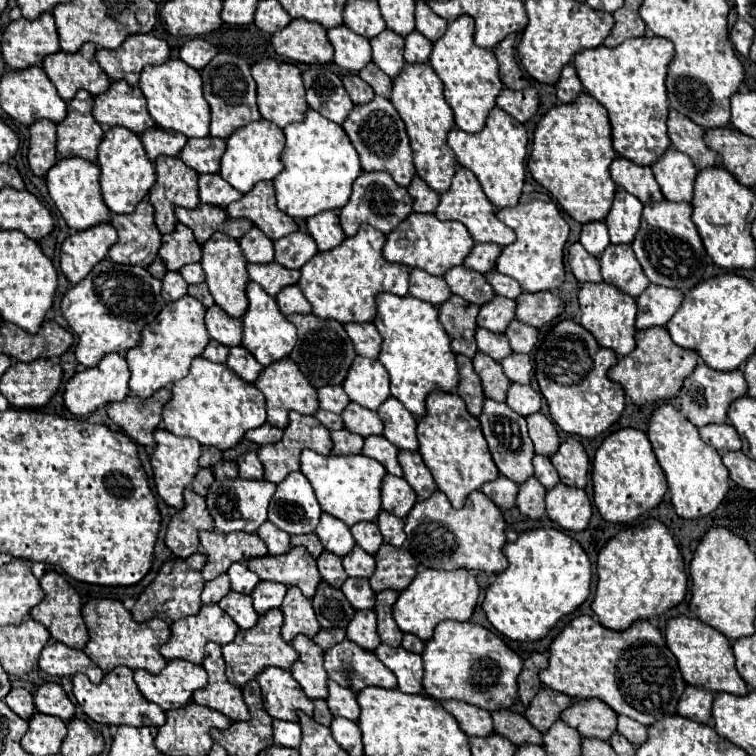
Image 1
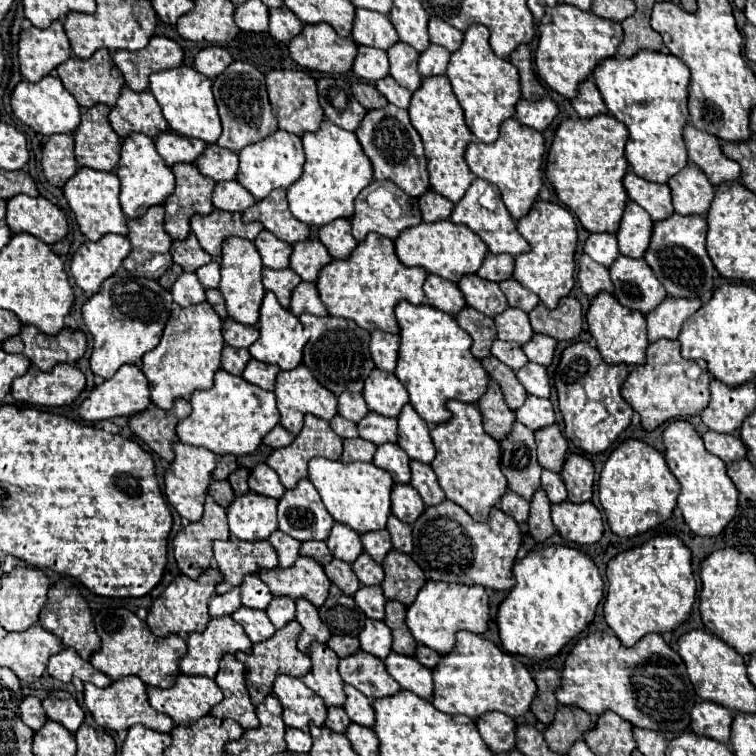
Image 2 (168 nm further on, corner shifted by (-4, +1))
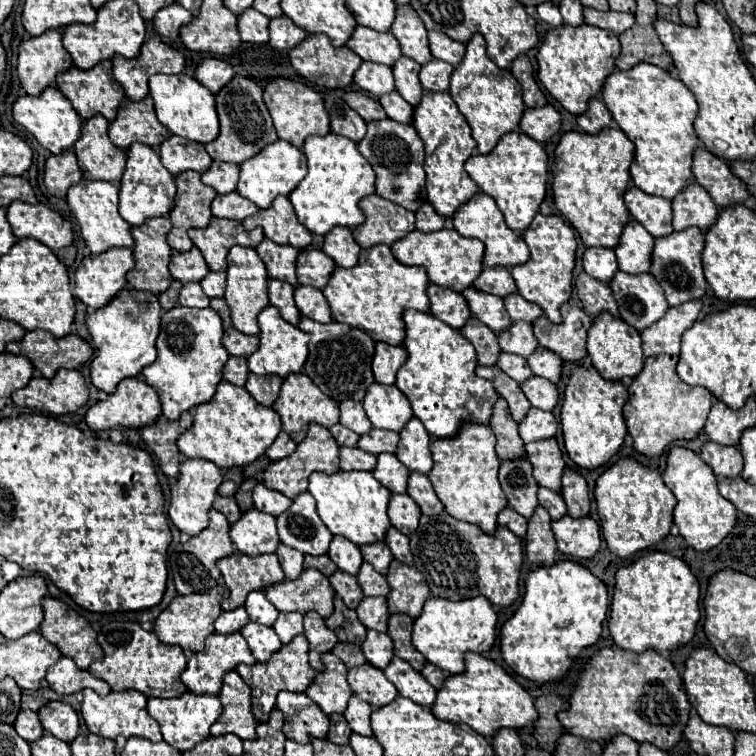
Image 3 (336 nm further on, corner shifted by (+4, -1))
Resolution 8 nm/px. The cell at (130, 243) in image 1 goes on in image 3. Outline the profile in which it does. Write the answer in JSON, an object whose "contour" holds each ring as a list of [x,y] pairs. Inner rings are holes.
{"contour":[[[150,218],[144,226],[132,228],[136,266],[128,272],[128,284],[136,290],[162,294],[168,290],[172,276],[168,262],[172,248],[166,242],[166,234],[172,230],[170,218]]]}

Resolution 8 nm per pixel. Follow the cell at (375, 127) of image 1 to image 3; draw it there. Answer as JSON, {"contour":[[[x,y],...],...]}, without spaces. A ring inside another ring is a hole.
{"contour":[[[390,118],[368,122],[368,132],[358,144],[360,154],[372,164],[376,172],[376,194],[416,212],[426,202],[426,174],[424,174],[424,142],[414,126],[398,124]]]}

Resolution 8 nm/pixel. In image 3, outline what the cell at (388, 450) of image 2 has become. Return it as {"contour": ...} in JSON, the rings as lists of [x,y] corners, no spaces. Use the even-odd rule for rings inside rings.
{"contour":[[[378,454],[378,464],[372,474],[392,494],[406,494],[410,470],[394,454]]]}

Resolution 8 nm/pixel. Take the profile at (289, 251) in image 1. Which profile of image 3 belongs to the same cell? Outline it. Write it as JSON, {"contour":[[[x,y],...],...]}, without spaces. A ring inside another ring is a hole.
{"contour":[[[302,250],[296,264],[296,276],[300,284],[308,284],[322,290],[328,284],[328,278],[332,276],[334,268],[336,262],[322,250]]]}

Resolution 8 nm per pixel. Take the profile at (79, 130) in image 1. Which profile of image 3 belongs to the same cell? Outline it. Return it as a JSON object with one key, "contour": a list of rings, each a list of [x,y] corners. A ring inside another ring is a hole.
{"contour":[[[94,116],[84,122],[82,136],[74,144],[74,152],[84,178],[120,182],[120,174],[124,174],[126,152],[110,142],[106,118]]]}

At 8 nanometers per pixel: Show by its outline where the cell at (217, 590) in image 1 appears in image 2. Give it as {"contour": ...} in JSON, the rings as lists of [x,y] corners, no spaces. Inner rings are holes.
{"contour":[[[232,588],[232,592],[214,594],[208,608],[210,608],[210,616],[224,616],[224,614],[232,614],[240,606],[242,606],[240,588]]]}

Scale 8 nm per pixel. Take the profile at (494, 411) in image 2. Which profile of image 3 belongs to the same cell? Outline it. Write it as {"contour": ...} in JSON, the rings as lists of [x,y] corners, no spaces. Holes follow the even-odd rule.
{"contour":[[[498,398],[498,402],[494,404],[490,428],[498,438],[496,454],[500,460],[516,460],[526,456],[524,442],[518,434],[518,422],[514,422],[512,416],[508,414],[508,404],[504,402],[504,398]]]}

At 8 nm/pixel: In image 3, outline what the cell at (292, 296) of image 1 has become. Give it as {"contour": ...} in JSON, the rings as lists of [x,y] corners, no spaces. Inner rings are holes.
{"contour":[[[300,286],[294,292],[294,298],[296,298],[296,306],[302,312],[302,316],[312,318],[316,322],[334,322],[328,300],[324,298],[322,290],[314,286]]]}

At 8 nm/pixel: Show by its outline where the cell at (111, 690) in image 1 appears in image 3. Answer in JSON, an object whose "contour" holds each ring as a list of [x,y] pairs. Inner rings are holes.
{"contour":[[[86,688],[82,692],[84,692],[82,718],[84,718],[84,722],[92,734],[102,736],[102,738],[110,738],[110,740],[116,740],[116,736],[124,736],[124,738],[140,736],[140,738],[146,738],[150,742],[162,740],[158,722],[146,710],[148,698],[144,694],[140,694],[136,690],[124,690],[124,692],[110,692],[108,696],[98,696],[90,688]]]}

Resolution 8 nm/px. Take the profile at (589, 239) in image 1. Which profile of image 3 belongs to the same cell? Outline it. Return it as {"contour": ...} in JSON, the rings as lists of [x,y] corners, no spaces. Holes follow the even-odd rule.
{"contour":[[[588,248],[584,252],[582,262],[584,262],[584,272],[588,272],[592,278],[604,284],[608,284],[618,272],[618,262],[614,250],[610,248]]]}

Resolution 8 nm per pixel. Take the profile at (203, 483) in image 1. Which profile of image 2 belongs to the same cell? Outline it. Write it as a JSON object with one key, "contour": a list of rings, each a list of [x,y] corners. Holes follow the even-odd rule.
{"contour":[[[212,480],[210,486],[208,486],[208,494],[210,494],[220,506],[224,506],[224,508],[226,508],[226,506],[232,502],[232,498],[234,498],[232,488],[230,488],[230,484],[228,484],[226,480]]]}

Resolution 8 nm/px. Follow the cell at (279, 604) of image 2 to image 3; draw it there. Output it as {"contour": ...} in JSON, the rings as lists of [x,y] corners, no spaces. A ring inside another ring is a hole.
{"contour":[[[280,614],[276,624],[274,624],[274,630],[278,634],[278,638],[282,640],[282,644],[288,644],[292,642],[294,636],[298,634],[304,634],[304,626],[302,626],[302,614]]]}

